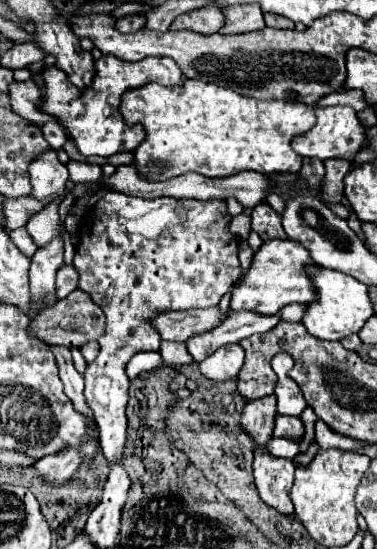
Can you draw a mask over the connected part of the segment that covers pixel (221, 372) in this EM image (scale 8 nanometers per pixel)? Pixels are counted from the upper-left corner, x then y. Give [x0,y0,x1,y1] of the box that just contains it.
[199,344,245,380]

